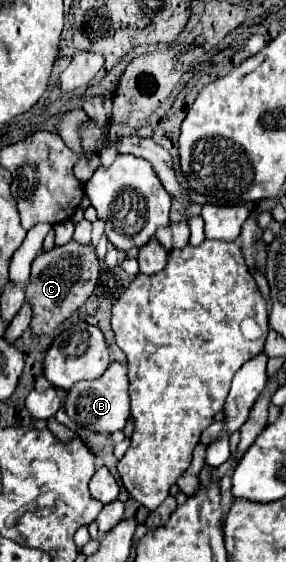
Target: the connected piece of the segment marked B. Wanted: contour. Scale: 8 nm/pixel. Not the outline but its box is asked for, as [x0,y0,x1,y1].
[65,362,129,434]

